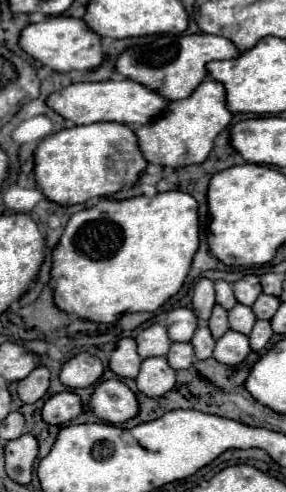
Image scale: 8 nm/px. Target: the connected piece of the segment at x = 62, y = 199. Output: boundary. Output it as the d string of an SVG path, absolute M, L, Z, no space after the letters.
M91 123L91 125L61 129L49 137L45 137L35 151L33 173L35 173L37 187L43 191L43 195L49 201L67 207L67 205L85 203L91 197L109 197L123 187L135 185L135 181L143 173L145 165L147 165L147 161L143 159L139 147L137 147L137 139L135 139L133 129L129 129L121 123Z

